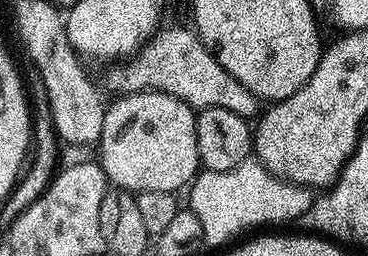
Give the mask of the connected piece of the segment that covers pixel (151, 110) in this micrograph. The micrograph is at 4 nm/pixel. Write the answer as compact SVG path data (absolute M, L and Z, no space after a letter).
M145 90L142 94L126 94L115 99L116 103L109 105L104 111L104 119L102 120L102 136L98 143L98 163L104 169L105 176L113 187L121 190L130 190L133 192L180 192L180 189L187 187L189 183L196 178L198 171L201 169L200 157L198 156L198 136L196 135L196 115L197 111L191 106L187 106L182 100L178 100L174 96L166 96L159 94L153 90Z

